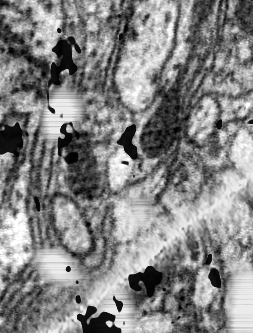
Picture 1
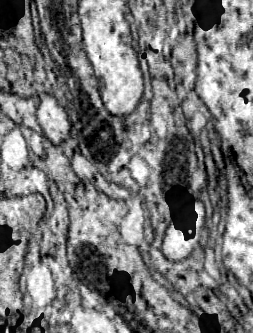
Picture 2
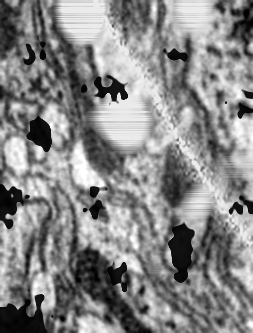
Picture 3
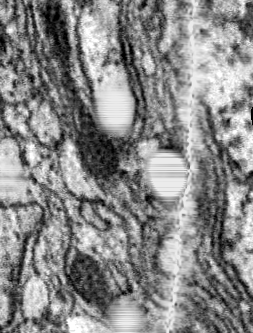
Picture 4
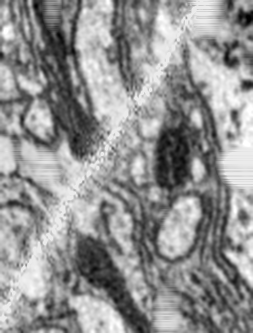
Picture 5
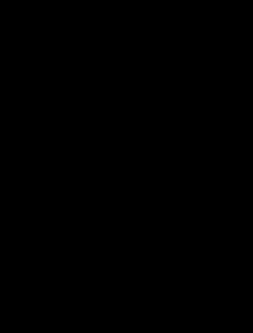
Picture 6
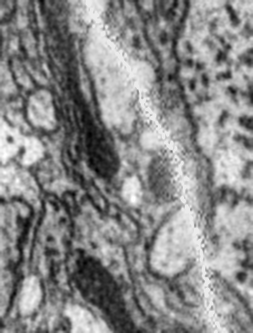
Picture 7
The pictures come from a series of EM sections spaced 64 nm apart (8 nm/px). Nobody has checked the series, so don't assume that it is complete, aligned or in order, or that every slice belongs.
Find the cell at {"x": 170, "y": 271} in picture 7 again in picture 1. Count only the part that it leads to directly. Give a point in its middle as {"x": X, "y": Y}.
{"x": 67, "y": 219}

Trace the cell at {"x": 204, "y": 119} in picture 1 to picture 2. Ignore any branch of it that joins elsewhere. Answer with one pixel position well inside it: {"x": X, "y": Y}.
{"x": 52, "y": 118}

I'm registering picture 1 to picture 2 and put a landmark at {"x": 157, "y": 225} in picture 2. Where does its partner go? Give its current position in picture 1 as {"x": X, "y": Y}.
{"x": 101, "y": 222}

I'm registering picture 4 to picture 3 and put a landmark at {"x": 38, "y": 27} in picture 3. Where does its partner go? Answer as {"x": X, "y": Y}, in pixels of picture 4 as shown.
{"x": 32, "y": 30}

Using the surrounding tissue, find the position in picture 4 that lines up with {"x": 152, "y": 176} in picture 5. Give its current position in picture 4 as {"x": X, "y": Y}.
{"x": 146, "y": 195}

